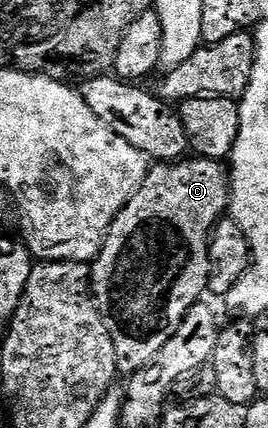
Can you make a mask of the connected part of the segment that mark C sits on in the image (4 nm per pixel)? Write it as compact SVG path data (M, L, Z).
M184 157L173 163L159 163L143 179L143 184L135 191L135 196L116 213L115 219L110 220L106 228L107 240L102 240L99 254L90 264L91 268L91 293L99 304L107 322L109 333L113 337L113 349L117 353L117 368L127 375L134 376L142 372L154 359L159 356L161 349L165 349L167 342L174 335L179 334L181 321L189 313L194 303L204 298L203 294L209 291L209 236L214 232L216 223L224 218L229 211L229 171L220 160L204 159L202 157Z

